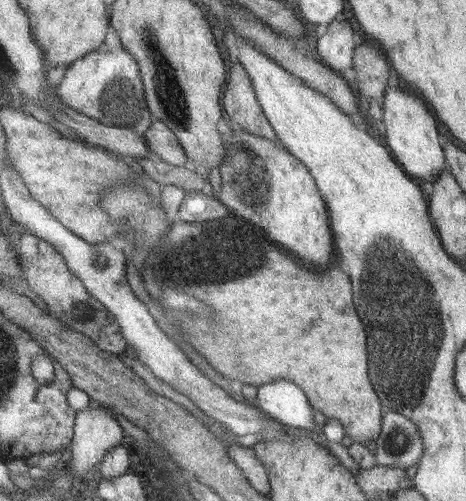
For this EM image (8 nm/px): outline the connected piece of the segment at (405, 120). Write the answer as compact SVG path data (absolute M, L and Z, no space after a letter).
M389 82L389 86L385 88L385 96L383 96L383 126L385 126L385 142L391 148L391 154L395 154L395 162L399 162L399 166L411 174L413 178L417 178L417 182L423 184L431 182L435 184L441 170L443 170L443 154L441 154L441 146L439 146L439 132L433 120L433 112L425 108L425 104L421 102L419 96L409 96L403 90L395 88L393 82Z

